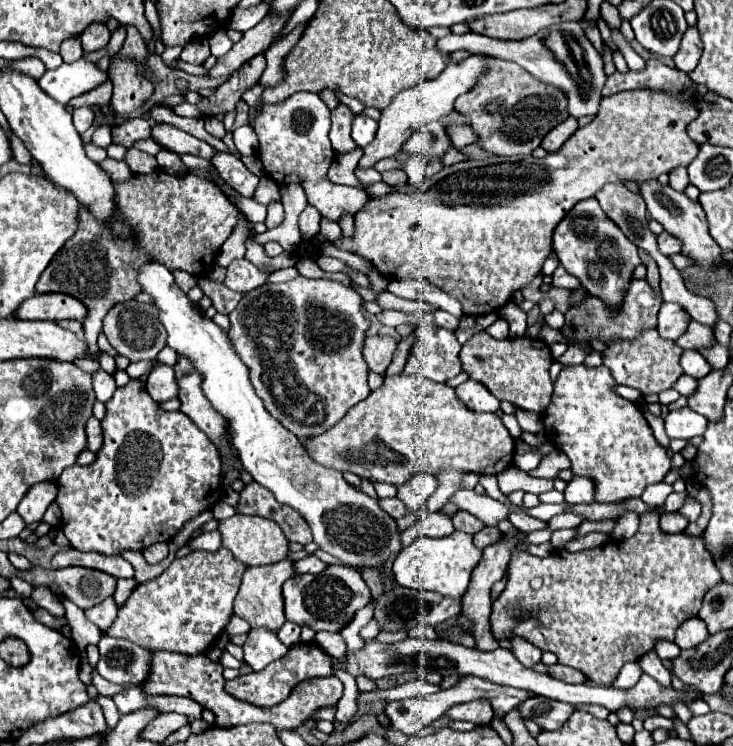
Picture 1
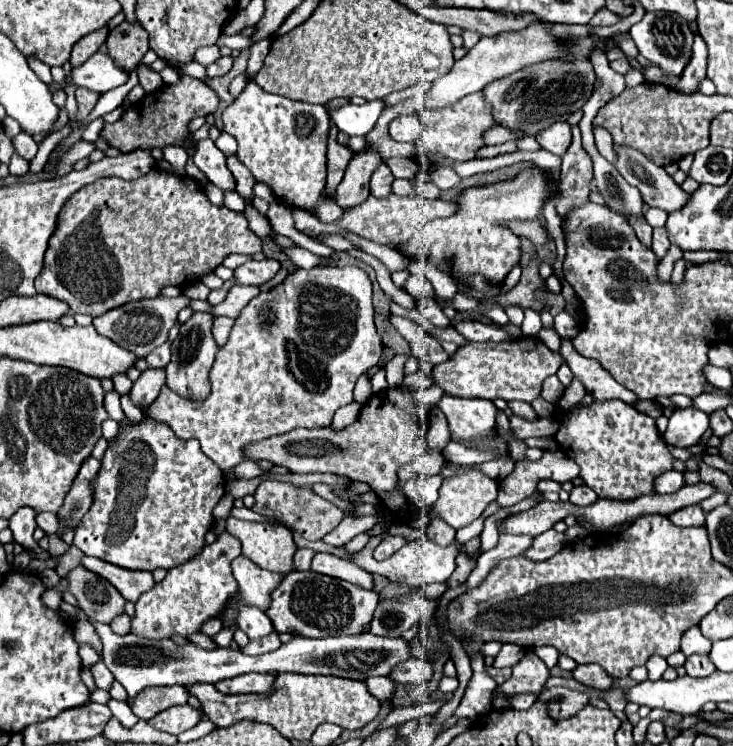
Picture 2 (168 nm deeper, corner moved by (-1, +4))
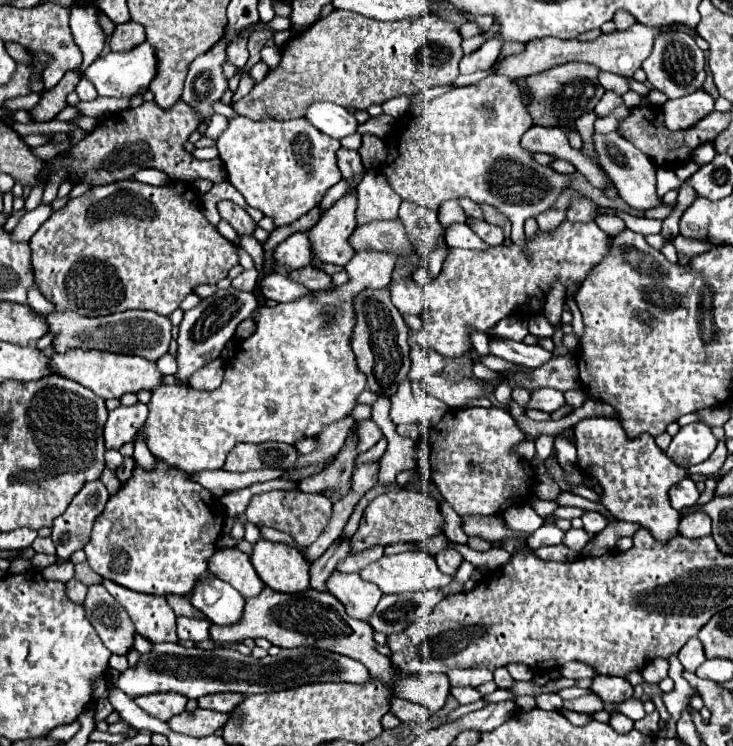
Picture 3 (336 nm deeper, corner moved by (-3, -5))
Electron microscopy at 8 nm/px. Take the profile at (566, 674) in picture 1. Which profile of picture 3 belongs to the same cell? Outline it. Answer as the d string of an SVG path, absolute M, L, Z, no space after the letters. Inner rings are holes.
M599 675L599 677L595 677L591 691L595 691L605 703L623 703L633 697L633 687L623 677Z

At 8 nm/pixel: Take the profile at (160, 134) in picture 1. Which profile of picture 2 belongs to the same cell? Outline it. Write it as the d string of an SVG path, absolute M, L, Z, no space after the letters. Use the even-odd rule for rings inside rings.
M201 140L195 150L195 164L207 174L207 178L221 190L233 190L235 178L227 170L225 154L215 146L213 140Z

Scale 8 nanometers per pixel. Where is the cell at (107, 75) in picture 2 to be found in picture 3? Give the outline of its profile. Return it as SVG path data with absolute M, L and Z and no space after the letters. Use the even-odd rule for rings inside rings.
M145 41L129 51L113 53L109 51L107 57L99 57L91 67L89 67L89 79L93 81L97 93L101 97L133 97L149 89L153 75L157 75L157 57L155 49Z

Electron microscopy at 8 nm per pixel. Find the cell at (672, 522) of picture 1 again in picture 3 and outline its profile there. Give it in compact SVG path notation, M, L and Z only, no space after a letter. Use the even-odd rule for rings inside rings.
M695 511L687 517L681 519L681 527L679 527L679 533L685 535L685 537L705 537L705 535L711 535L711 519L705 511Z

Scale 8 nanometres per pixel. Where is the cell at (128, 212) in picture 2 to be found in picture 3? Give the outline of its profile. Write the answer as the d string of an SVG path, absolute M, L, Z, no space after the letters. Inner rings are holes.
M135 179L93 187L65 207L55 211L31 237L31 263L35 281L55 309L73 309L85 317L101 317L127 309L151 309L159 315L171 315L179 303L193 293L197 285L217 283L235 267L235 247L219 235L201 213L199 193L187 183L167 183L153 187Z

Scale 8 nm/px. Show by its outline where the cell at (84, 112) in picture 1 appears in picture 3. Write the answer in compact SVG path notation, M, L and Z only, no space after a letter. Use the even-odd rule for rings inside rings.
M81 79L79 81L79 85L75 87L75 93L79 95L79 99L81 101L93 101L95 97L97 97L97 91L95 91L95 87L93 87L93 83L89 81L89 79Z

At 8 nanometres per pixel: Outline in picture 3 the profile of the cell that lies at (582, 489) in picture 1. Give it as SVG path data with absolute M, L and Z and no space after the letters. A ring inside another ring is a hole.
M587 511L585 515L583 515L583 529L587 531L587 533L599 533L599 531L603 531L607 527L607 519L601 515L601 513L597 513L597 511Z

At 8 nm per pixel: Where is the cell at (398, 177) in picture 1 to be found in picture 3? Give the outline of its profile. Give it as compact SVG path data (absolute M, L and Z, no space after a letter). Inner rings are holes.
M401 203L399 219L405 227L405 235L409 243L415 247L415 253L421 257L427 257L439 243L439 237L443 233L441 223L437 221L437 213L431 209L423 209L413 203Z

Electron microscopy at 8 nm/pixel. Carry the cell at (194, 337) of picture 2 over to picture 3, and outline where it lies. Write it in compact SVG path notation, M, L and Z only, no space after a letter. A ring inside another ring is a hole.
M229 287L225 291L217 289L217 293L213 293L207 299L201 299L193 309L185 311L183 321L179 323L179 339L177 339L177 343L179 343L177 377L183 383L187 383L187 377L191 377L197 369L201 369L209 361L217 359L221 355L223 347L227 345L227 341L235 335L237 325L243 319L247 319L255 309L257 309L257 299L253 293Z

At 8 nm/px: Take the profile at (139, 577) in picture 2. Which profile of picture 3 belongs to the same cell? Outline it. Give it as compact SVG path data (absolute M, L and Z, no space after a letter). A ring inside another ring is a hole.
M103 581L103 585L125 607L139 635L151 643L177 643L175 613L163 597L129 591L113 581Z

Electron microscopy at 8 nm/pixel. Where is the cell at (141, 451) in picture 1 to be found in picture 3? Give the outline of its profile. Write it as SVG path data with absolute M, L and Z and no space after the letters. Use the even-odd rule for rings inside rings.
M157 461L157 469L145 473L143 469L133 469L133 475L123 487L109 497L105 511L95 521L91 541L85 545L87 563L91 569L121 587L149 595L181 595L189 597L201 575L207 573L207 559L215 549L215 541L221 535L225 513L219 501L199 483L191 483L185 471Z

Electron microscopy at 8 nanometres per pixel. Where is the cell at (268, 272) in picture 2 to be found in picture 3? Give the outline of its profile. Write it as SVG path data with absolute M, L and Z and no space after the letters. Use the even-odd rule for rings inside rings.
M265 275L261 281L261 293L265 295L265 299L273 299L277 303L289 303L293 299L301 299L305 295L311 295L313 291L305 289L305 285L289 279L289 277L283 277L283 275Z

